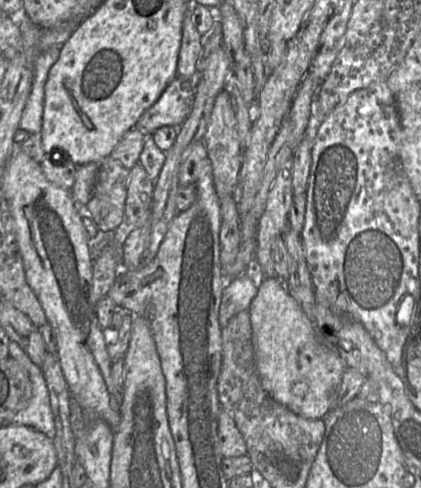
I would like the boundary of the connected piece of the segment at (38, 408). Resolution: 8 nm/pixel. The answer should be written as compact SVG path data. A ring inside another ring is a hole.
M10 340L8 350L9 356L27 370L32 385L32 396L27 406L19 411L10 423L32 427L52 440L56 434L55 421L42 370L16 342Z

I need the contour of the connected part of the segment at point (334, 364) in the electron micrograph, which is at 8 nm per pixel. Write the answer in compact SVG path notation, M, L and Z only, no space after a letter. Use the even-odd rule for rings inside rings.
M265 278L248 308L255 368L263 389L276 402L306 419L323 419L331 409L341 378L347 368L336 347L316 328L288 293L284 283L275 278Z

